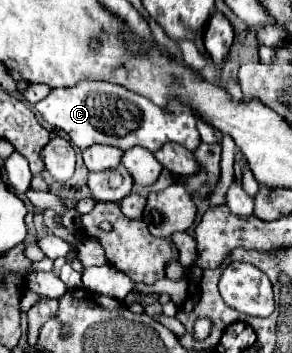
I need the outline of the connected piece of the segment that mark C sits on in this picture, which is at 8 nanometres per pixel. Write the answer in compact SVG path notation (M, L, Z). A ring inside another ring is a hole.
M80 80L72 88L54 88L44 100L34 106L34 110L46 124L64 130L70 142L78 148L88 148L92 144L110 144L120 150L142 146L150 152L156 152L166 142L176 142L194 152L194 148L198 148L200 144L196 118L190 112L188 104L182 104L182 100L178 98L170 98L166 106L154 106L152 100L106 80Z

